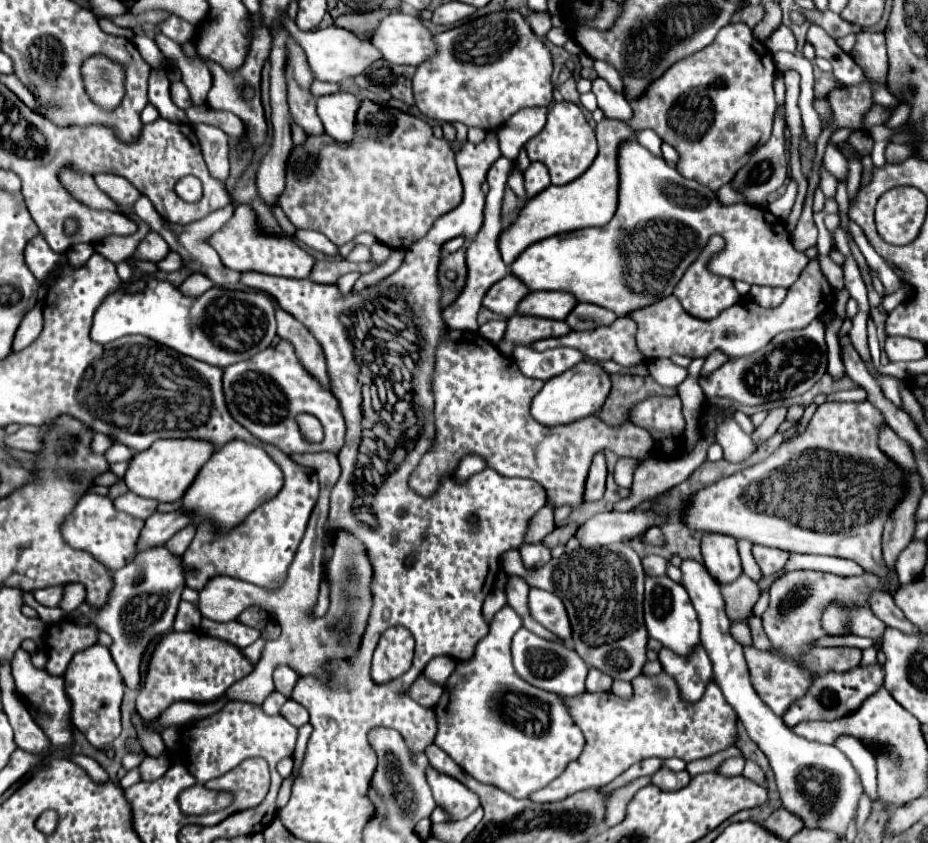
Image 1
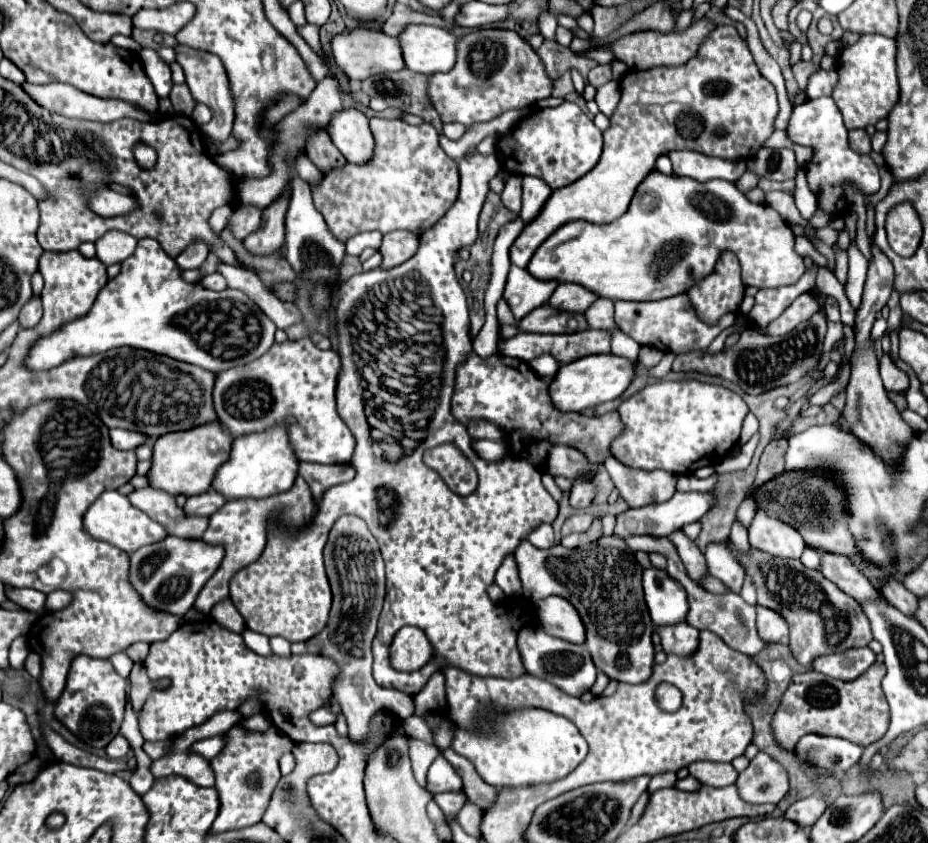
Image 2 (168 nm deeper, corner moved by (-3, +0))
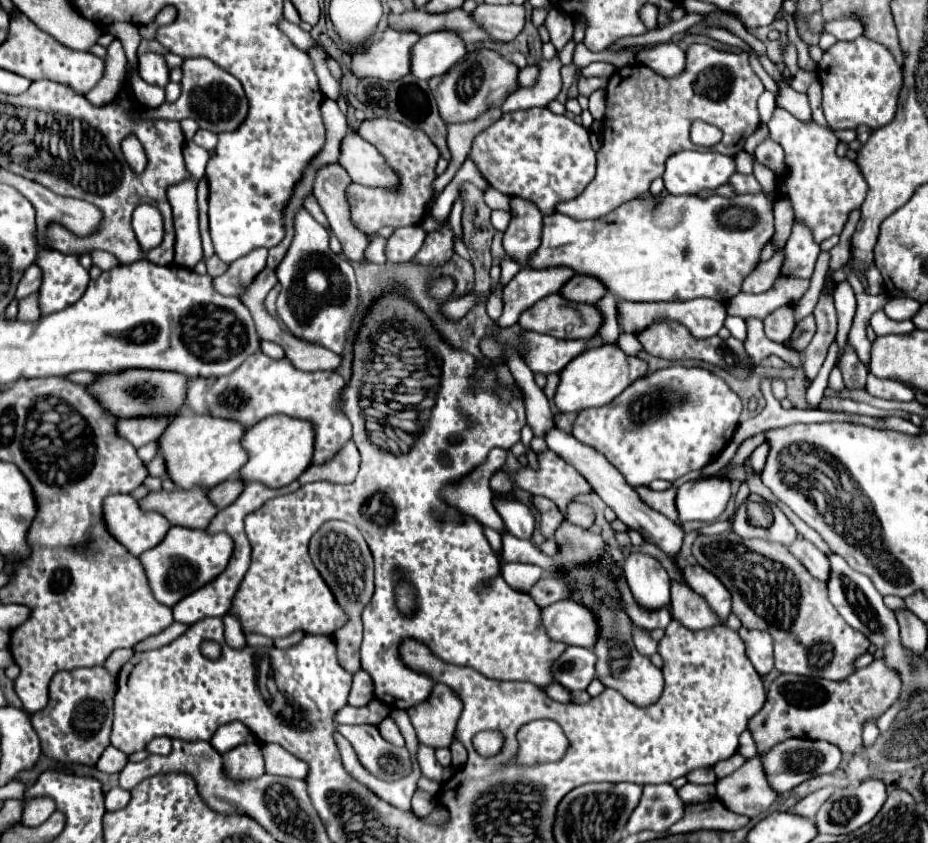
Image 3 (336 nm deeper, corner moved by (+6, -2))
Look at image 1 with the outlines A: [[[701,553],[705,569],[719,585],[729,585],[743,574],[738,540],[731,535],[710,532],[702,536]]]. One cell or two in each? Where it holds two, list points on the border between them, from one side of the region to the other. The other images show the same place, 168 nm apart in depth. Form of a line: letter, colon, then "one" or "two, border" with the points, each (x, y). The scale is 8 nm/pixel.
A: one

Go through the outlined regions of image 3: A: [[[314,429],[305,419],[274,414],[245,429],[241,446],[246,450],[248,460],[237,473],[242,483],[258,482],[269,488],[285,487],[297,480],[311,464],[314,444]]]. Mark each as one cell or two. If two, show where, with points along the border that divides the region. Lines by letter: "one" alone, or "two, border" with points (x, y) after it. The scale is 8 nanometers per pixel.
A: one

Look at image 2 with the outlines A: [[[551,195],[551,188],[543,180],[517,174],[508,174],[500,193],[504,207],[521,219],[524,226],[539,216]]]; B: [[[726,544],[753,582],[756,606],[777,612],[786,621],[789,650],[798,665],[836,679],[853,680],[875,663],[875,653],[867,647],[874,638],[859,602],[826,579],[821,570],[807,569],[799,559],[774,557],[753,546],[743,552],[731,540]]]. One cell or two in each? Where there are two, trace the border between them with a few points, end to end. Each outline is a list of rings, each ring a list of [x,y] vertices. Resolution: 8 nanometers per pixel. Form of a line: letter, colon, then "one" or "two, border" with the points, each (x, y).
A: two, border (522, 176), (521, 206), (517, 216)
B: two, border (866, 647), (852, 647), (840, 653), (823, 655), (811, 666), (812, 669)

